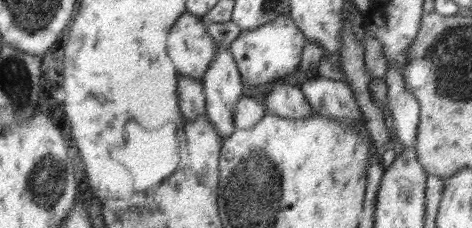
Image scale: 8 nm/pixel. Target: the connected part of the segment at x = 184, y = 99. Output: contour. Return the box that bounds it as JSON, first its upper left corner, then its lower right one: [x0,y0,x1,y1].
[177,75,206,121]

